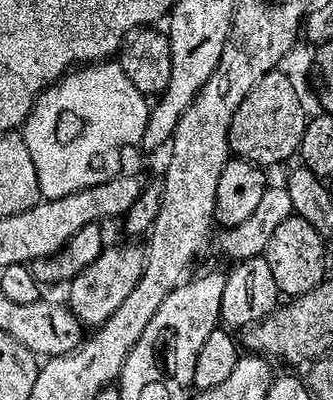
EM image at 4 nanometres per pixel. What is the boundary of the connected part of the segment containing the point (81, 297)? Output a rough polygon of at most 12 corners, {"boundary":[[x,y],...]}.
{"boundary":[[113,246],[68,283],[69,311],[100,328],[145,271],[145,246]]}

